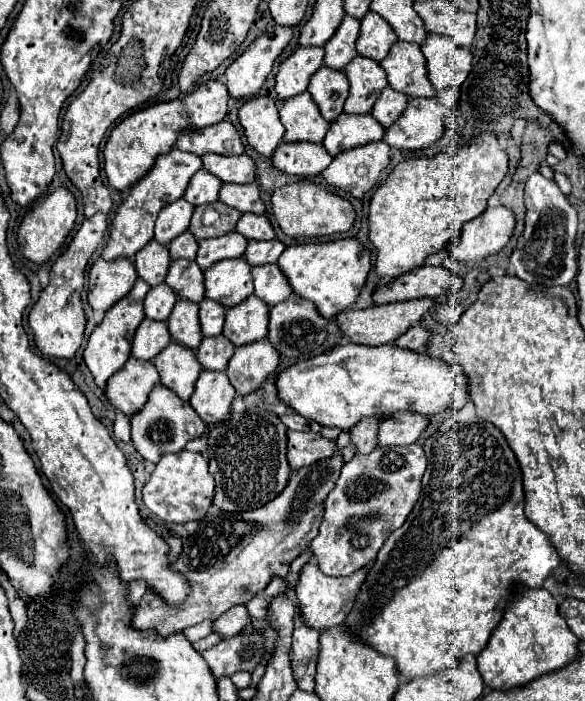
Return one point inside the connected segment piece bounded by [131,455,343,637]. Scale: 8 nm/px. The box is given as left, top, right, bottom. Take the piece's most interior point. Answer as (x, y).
(231, 557)

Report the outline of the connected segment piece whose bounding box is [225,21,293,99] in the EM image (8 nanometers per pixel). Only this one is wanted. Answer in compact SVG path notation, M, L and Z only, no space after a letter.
M271 21L267 25L267 33L255 39L247 51L227 67L225 79L229 95L233 99L255 97L271 73L275 59L283 53L291 37L293 31L289 27L281 27Z

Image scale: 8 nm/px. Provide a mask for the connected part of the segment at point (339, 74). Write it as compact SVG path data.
M319 67L309 83L309 93L317 103L325 121L333 123L343 113L343 103L347 97L349 81L343 71L335 71L329 67Z

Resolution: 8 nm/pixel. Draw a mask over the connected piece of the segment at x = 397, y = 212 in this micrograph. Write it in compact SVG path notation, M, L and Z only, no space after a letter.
M477 135L465 147L449 147L435 157L419 157L401 161L393 173L373 191L369 205L369 243L375 249L375 273L381 283L391 283L401 273L409 273L425 265L425 259L449 247L459 235L461 227L481 215L487 199L495 193L497 185L507 175L507 153L495 135Z

